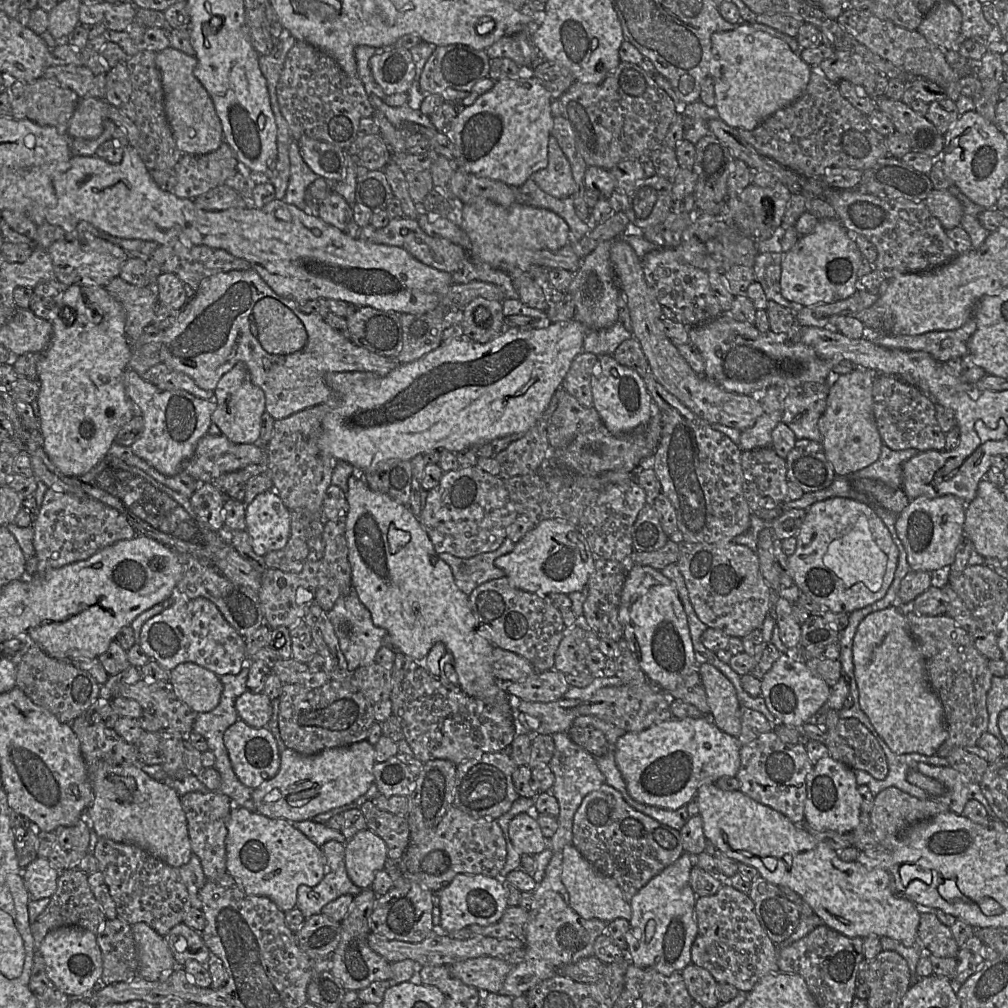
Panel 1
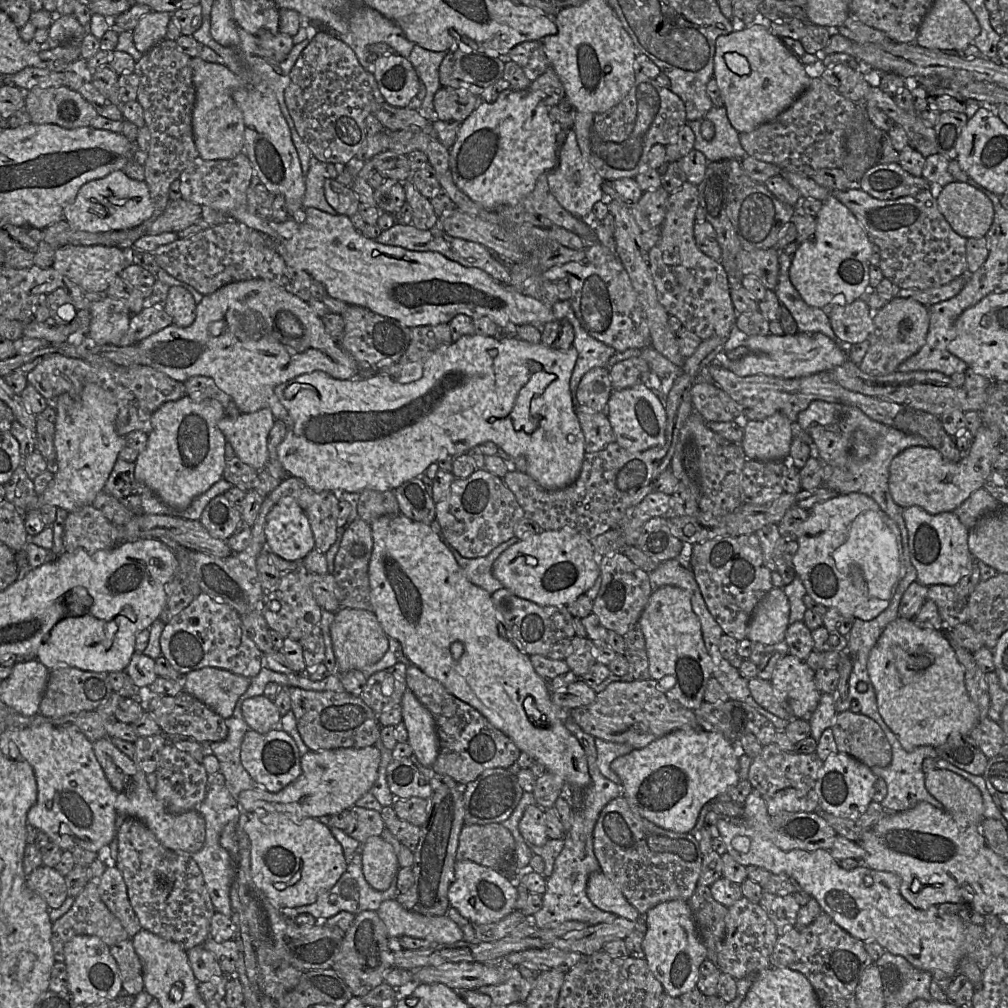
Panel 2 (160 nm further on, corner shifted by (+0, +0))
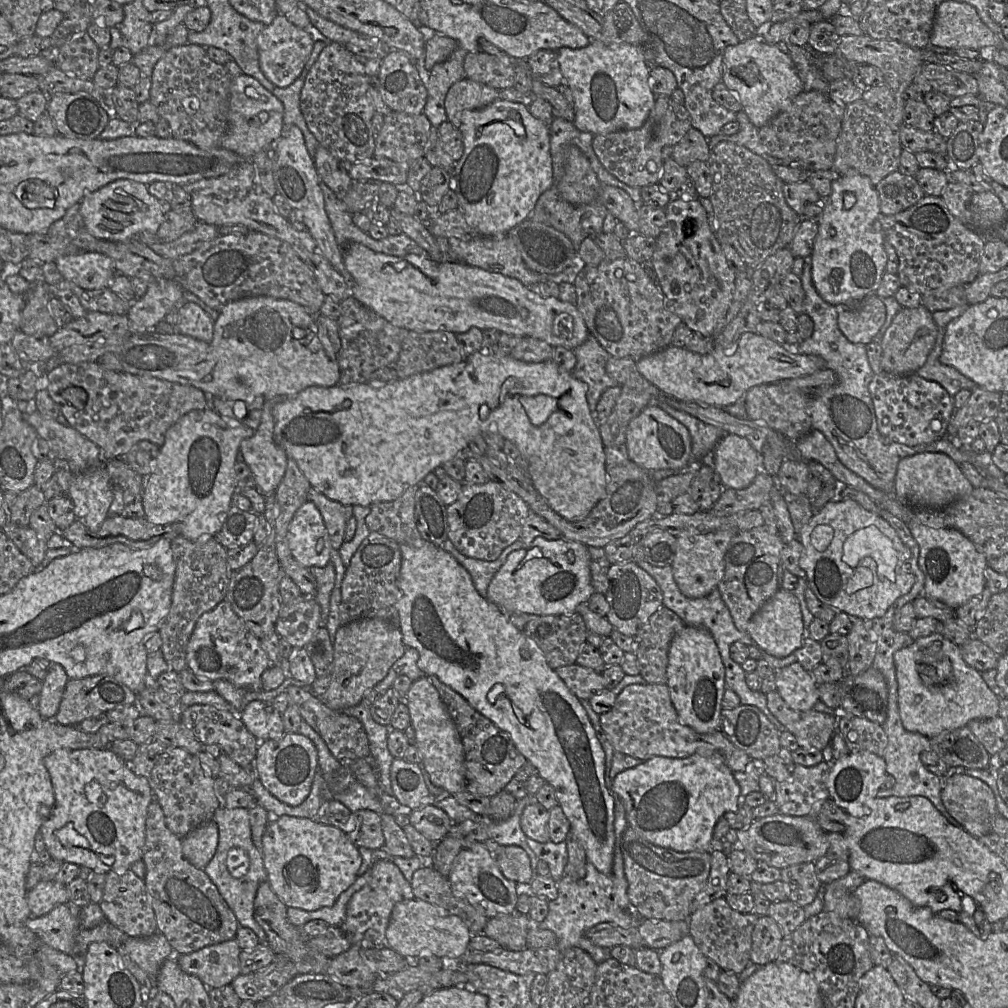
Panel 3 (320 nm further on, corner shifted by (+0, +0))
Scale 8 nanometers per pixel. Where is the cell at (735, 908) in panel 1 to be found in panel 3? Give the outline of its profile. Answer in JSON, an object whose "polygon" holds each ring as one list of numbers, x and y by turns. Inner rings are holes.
{"polygon":[[760,916,752,932,751,963,760,967,775,961,783,938,781,928,770,916]]}

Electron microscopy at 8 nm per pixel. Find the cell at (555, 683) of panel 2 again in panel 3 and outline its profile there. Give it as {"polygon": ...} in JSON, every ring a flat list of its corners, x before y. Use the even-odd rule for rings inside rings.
{"polygon":[[577,663,558,667,554,671,579,700,588,701,593,695,606,689,601,671]]}

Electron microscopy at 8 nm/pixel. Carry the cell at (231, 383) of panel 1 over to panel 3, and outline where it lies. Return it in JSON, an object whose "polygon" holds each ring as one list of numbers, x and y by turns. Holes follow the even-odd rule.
{"polygon":[[272,400,265,402,261,422,253,436,241,441,239,451,250,468,255,487,264,495,273,494,285,474,287,455,274,437]]}

